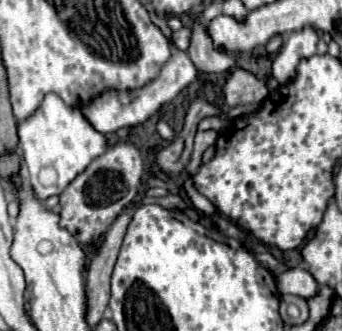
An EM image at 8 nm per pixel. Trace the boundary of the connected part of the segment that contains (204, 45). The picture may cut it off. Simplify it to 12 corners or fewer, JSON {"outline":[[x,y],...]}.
{"outline":[[193,24],[187,54],[201,72],[227,72],[235,64],[213,48],[205,26]]}

